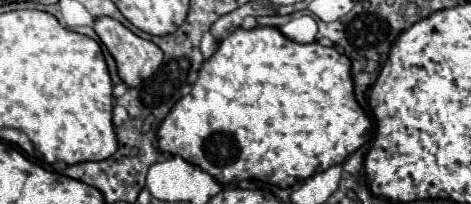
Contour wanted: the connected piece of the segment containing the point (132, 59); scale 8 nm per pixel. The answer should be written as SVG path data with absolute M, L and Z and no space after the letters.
M99 16L95 18L93 30L115 58L119 76L127 86L139 86L161 66L161 48L155 46L151 40L143 40L133 34L119 20Z

